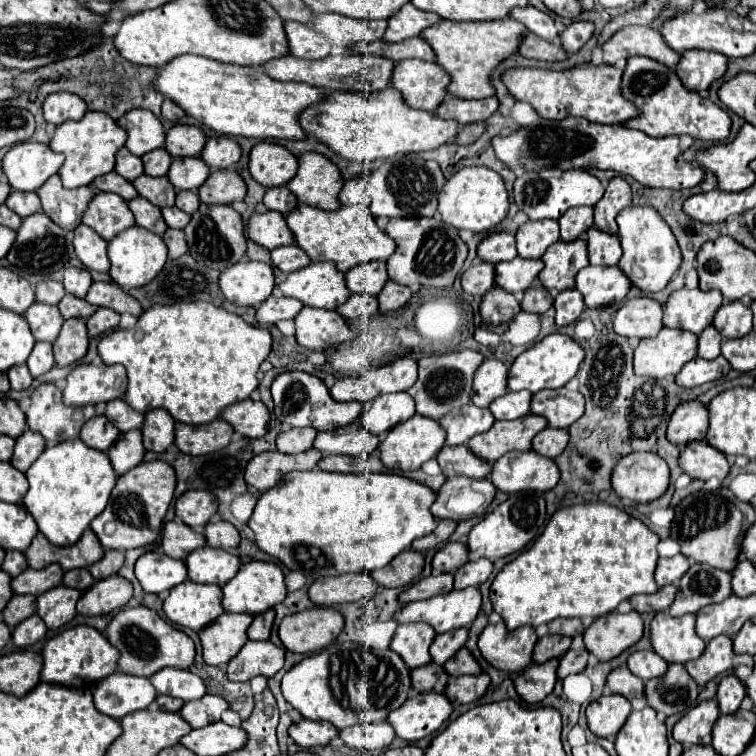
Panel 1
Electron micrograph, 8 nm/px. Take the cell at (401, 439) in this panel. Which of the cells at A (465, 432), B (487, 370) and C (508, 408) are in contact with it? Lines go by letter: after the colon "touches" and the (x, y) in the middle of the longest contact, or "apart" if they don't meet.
A: touches (445, 431)
B: apart
C: apart

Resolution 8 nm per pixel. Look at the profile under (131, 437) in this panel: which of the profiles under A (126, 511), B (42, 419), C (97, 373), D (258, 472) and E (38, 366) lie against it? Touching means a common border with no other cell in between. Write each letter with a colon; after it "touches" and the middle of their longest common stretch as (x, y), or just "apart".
A: touches (129, 469)
B: apart
C: apart
D: apart
E: apart

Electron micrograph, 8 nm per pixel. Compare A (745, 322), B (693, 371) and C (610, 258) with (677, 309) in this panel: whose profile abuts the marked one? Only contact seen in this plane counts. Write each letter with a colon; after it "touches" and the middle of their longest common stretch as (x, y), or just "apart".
A: touches (716, 312)
B: apart
C: apart

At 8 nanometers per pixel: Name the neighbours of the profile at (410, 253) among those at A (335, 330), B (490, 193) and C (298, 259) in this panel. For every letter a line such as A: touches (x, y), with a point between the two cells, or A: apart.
A: apart
B: touches (446, 223)
C: apart

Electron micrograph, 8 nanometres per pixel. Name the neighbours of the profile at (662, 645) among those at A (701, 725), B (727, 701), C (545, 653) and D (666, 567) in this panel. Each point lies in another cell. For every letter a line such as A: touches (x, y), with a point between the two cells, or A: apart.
A: apart
B: apart
C: apart
D: apart

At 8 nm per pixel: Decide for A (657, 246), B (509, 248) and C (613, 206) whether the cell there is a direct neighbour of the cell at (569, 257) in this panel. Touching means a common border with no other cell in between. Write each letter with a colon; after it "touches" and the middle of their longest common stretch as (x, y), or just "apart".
A: apart
B: apart
C: apart

